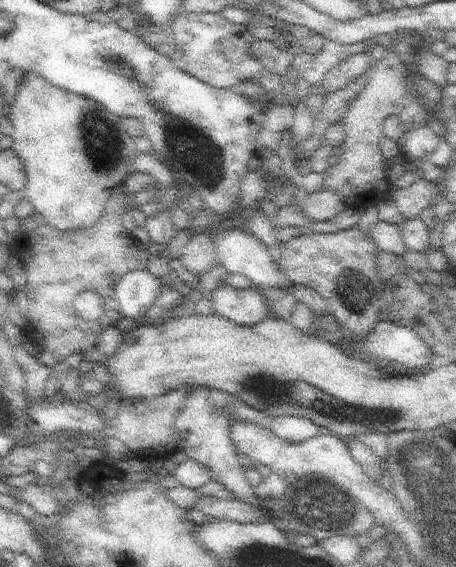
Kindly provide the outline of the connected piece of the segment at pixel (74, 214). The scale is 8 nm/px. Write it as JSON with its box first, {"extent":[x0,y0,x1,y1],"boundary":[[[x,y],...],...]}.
{"extent":[9,72,137,232],"boundary":[[[35,72],[25,74],[19,82],[19,94],[11,106],[9,118],[13,122],[11,150],[19,156],[27,174],[23,198],[35,208],[35,212],[39,212],[53,228],[61,232],[93,228],[105,212],[105,204],[109,202],[113,190],[123,186],[125,178],[135,172],[137,146],[135,140],[125,132],[121,118],[89,98],[49,84]]]}

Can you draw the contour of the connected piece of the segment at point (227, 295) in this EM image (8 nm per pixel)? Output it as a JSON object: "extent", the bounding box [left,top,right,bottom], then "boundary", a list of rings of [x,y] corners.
{"extent":[211,284,271,328],"boundary":[[[221,284],[217,290],[213,290],[211,302],[217,316],[225,316],[227,320],[247,328],[271,316],[267,300],[257,288],[239,290],[229,284]]]}

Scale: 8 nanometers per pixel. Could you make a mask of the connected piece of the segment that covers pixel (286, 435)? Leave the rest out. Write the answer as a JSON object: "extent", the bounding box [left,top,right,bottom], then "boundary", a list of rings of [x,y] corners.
{"extent":[267,416,327,444],"boundary":[[[275,416],[275,418],[271,418],[271,424],[267,428],[275,436],[279,436],[291,444],[301,444],[311,436],[327,432],[321,426],[317,426],[315,422],[311,422],[307,418],[297,418],[297,416]]]}

